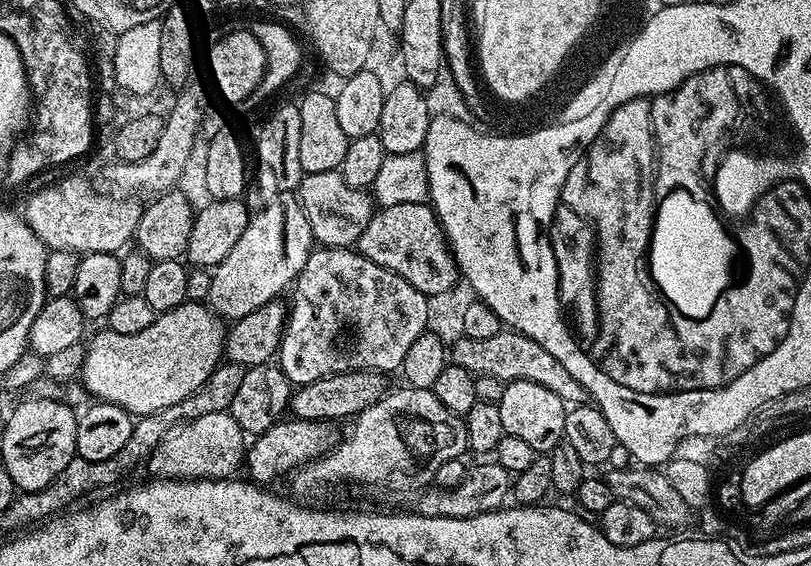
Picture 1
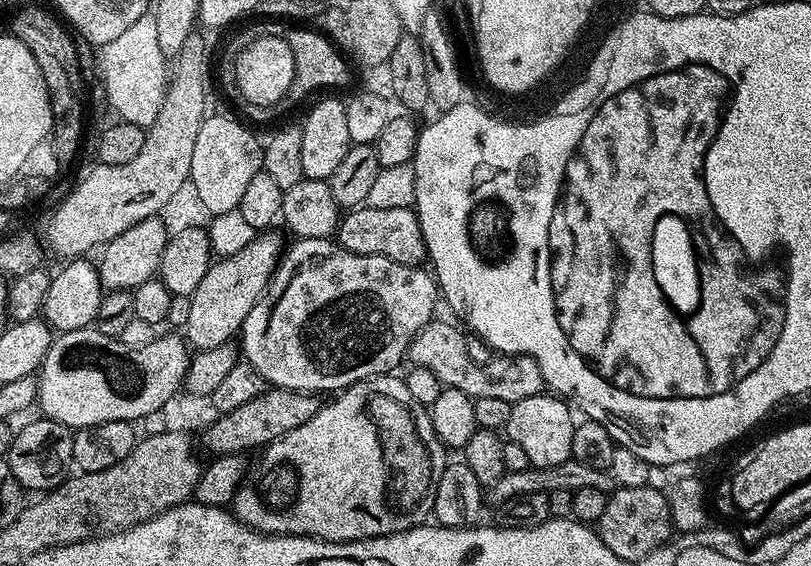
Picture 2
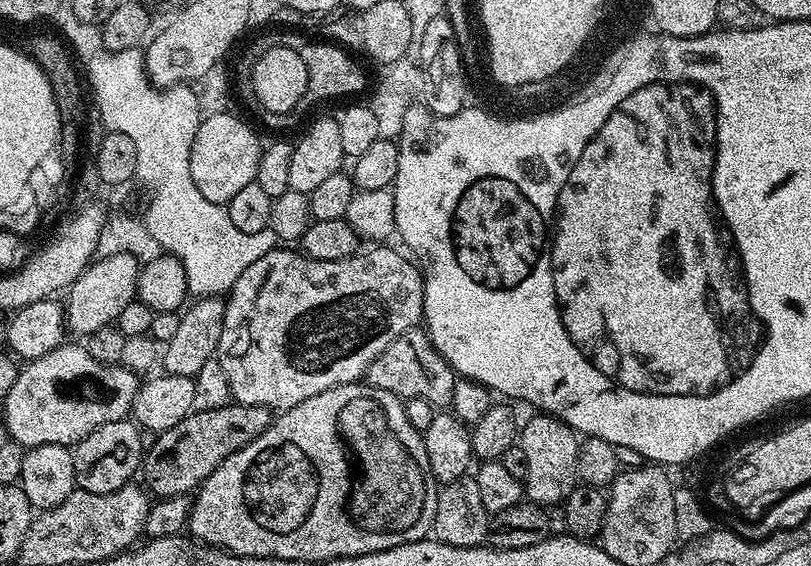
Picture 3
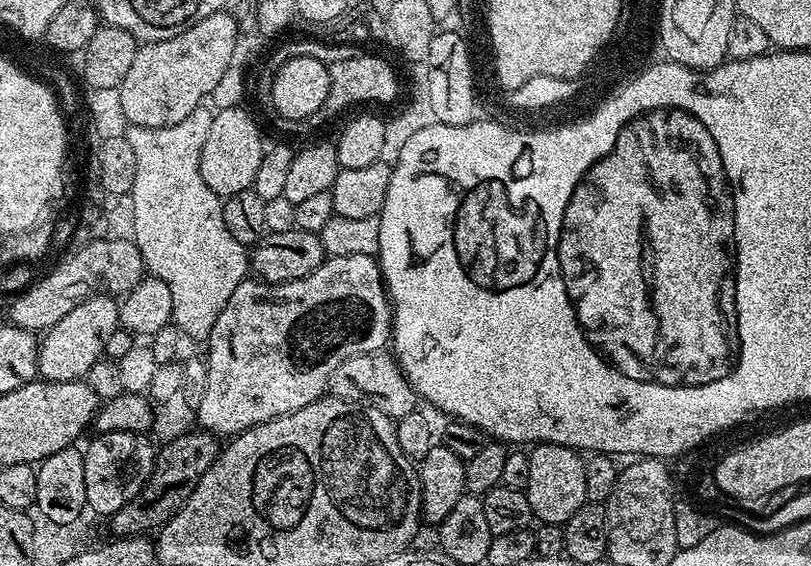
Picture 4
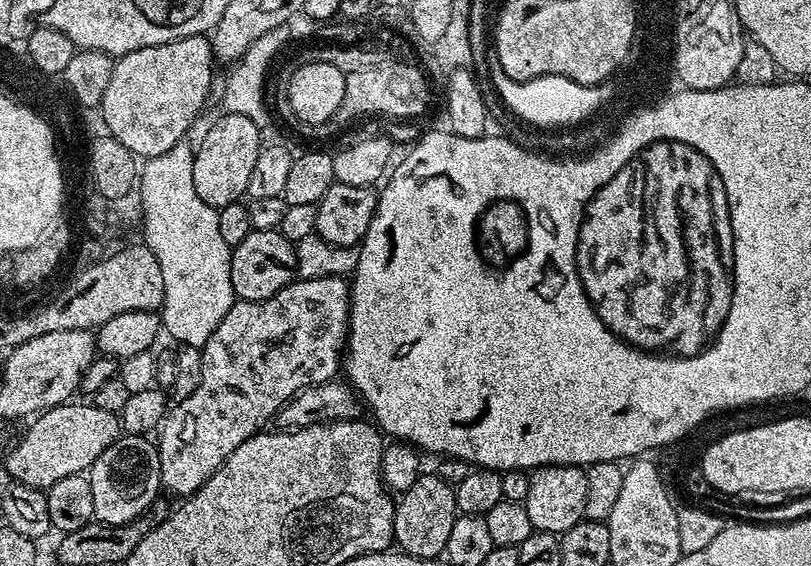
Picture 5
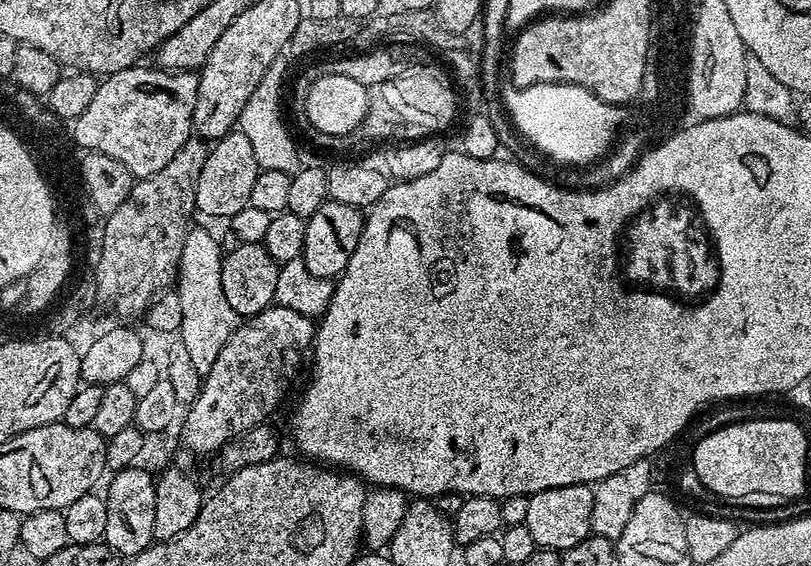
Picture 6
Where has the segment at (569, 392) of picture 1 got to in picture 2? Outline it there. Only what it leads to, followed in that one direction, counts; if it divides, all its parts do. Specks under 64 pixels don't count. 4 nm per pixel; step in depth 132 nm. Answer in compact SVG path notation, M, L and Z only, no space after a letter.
M433 318L429 324L422 326L418 334L410 342L406 356L418 368L430 370L434 378L438 378L446 388L457 388L462 394L478 401L482 398L502 398L502 402L514 405L522 398L534 398L545 391L542 370L532 356L509 356L494 354L488 362L476 363L469 355L467 342L469 337L456 329L457 325L450 321Z

